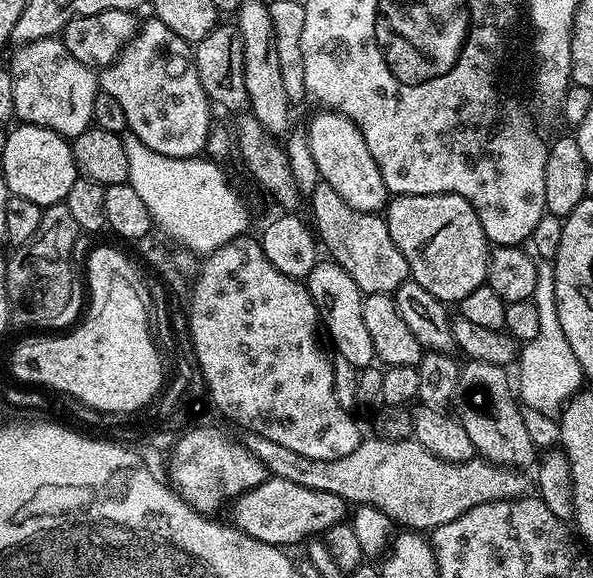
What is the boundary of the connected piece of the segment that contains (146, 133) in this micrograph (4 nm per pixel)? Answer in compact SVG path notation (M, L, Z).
M150 19L138 26L137 32L122 49L122 52L110 65L98 74L97 80L102 92L113 95L121 108L125 110L127 128L153 151L170 157L197 157L208 148L208 138L212 132L212 102L207 92L201 87L201 79L197 75L192 46L181 35L169 31L165 23Z

